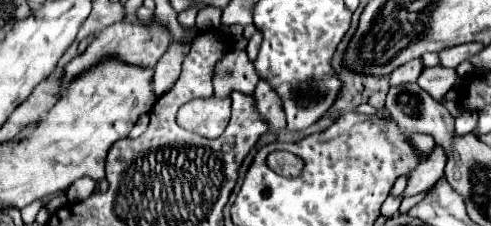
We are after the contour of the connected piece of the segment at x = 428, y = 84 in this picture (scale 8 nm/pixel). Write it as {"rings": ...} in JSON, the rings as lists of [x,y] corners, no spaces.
{"rings":[[[434,66],[434,68],[424,68],[420,78],[418,78],[418,86],[424,88],[426,92],[430,92],[440,104],[444,104],[444,94],[454,88],[458,80],[458,74],[454,68],[444,68],[444,66]]]}

